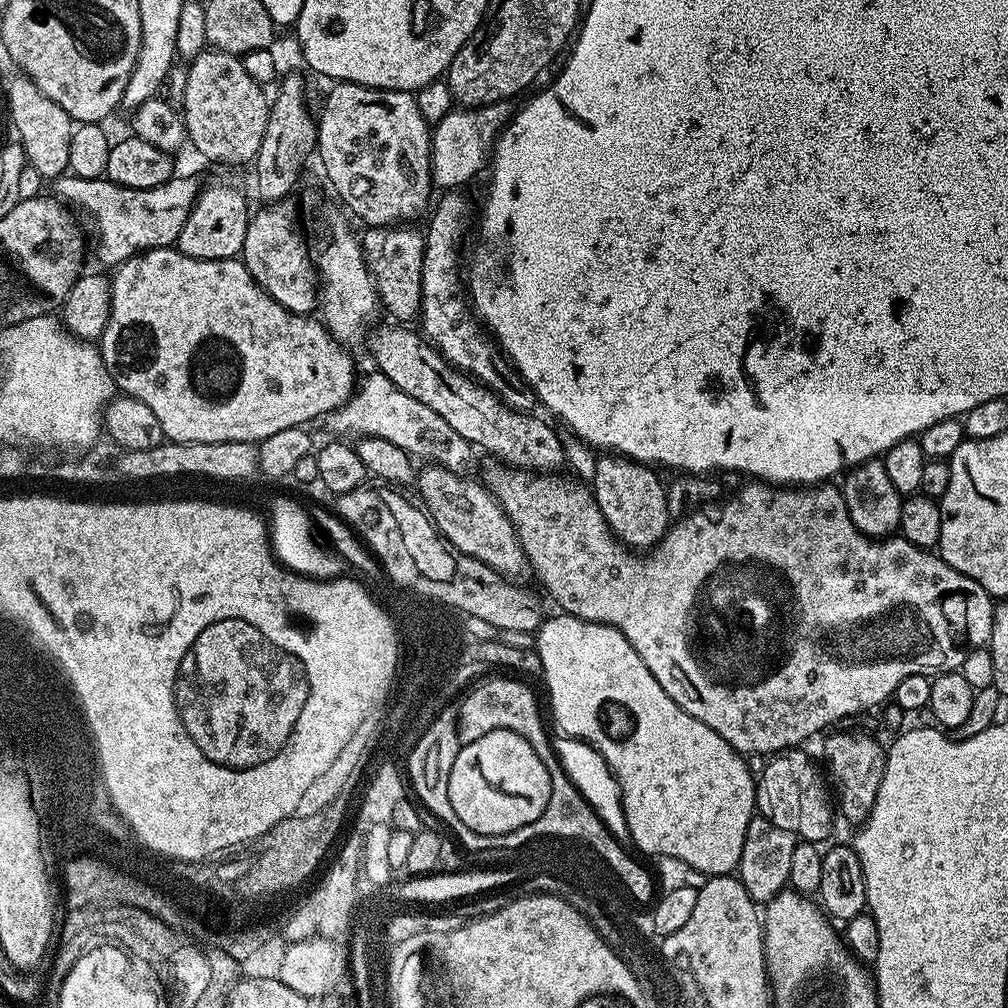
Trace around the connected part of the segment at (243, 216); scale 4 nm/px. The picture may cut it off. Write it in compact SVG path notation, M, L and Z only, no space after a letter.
M228 180L205 183L196 205L190 210L190 218L186 218L186 226L182 226L175 247L182 254L199 260L230 260L239 257L244 251L249 219L248 200L240 193L238 185Z

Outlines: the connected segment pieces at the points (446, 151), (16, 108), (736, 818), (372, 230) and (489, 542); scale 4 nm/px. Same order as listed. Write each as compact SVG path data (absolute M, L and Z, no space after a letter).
M506 100L479 106L456 106L430 132L430 170L432 183L440 190L460 190L480 171L485 171L490 153L500 139L500 133L514 115L513 105Z
M16 74L16 77L8 84L6 111L14 132L14 127L16 127L19 144L24 148L24 159L30 167L38 170L38 174L48 182L55 181L57 176L65 175L69 171L70 142L74 129L74 121L68 117L66 110L62 110L62 106L58 106L58 102L50 102L50 98L46 98L46 94L42 94L42 90L38 90L38 86L34 86L34 82L27 76Z
M567 614L559 615L552 616L549 620L547 617L534 636L536 639L534 649L542 662L542 684L548 687L548 696L552 699L552 716L556 719L556 724L560 727L559 731L563 735L573 736L575 740L585 740L587 744L599 750L604 761L608 763L608 769L612 771L612 775L615 776L620 787L620 797L626 814L626 826L630 826L633 845L637 849L640 847L648 856L669 856L672 860L681 860L686 867L693 868L696 872L704 872L705 877L735 873L740 867L746 826L750 826L752 817L757 811L757 781L754 779L753 772L748 768L747 759L735 748L730 747L721 736L714 734L714 730L710 730L710 726L706 726L706 722L698 722L698 718L686 714L686 710L682 710L682 706L678 706L678 702L674 702L674 698L670 698L670 694L666 694L666 690L662 690L658 678L654 678L654 674L650 674L650 670L646 666L646 662L642 662L638 650L634 650L634 646L620 633L618 628L612 628L608 624L580 620L576 616Z
M368 226L365 227L362 232L362 247L364 249L364 261L368 263L368 270L372 273L372 278L376 282L376 292L380 296L380 302L383 308L383 311L386 313L389 312L393 316L393 321L396 322L412 322L419 317L420 314L420 303L422 302L422 258L424 257L424 238L423 235L418 231L411 232L411 227L408 226Z
M437 464L421 467L418 485L420 484L420 496L424 499L423 507L443 539L457 551L478 559L504 577L520 578L518 576L528 568L528 559L524 556L510 518L483 483L475 484L468 478L467 475L457 475L445 468L439 468Z

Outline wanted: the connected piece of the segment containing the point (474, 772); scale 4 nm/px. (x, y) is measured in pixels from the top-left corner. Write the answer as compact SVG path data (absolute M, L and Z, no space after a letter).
M510 730L482 734L482 738L463 745L454 758L450 803L458 818L480 835L501 838L507 832L519 833L547 809L551 794L552 779L542 766L542 758L534 754L534 746L526 738Z

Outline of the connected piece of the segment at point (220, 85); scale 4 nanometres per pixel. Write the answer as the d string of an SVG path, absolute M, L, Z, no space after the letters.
M205 50L187 65L188 77L184 80L184 108L182 117L187 139L202 155L216 164L244 164L256 159L262 136L266 133L266 124L270 107L270 96L250 74L246 74L243 59L225 52Z

